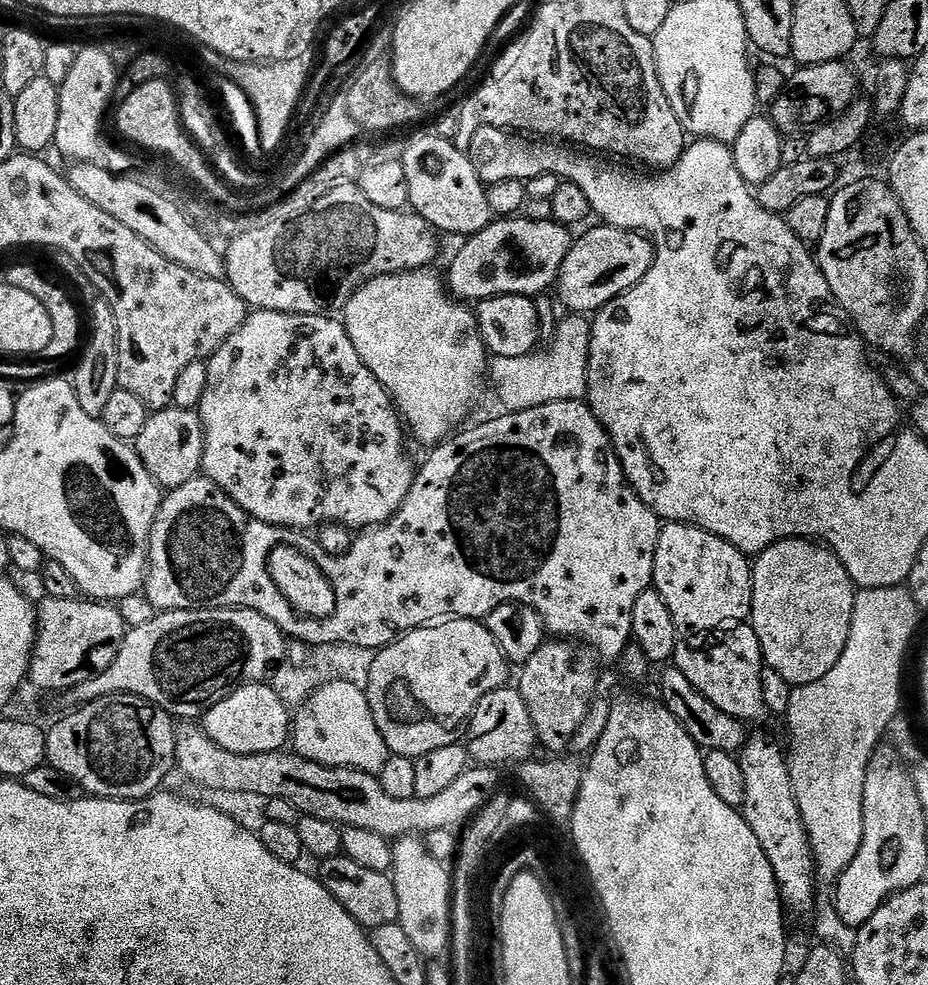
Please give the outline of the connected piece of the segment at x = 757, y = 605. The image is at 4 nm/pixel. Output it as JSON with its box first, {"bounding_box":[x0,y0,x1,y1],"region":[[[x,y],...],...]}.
{"bounding_box":[750,538,858,686],"region":[[[797,538],[795,540],[779,540],[778,543],[769,546],[769,548],[760,553],[759,556],[755,557],[754,563],[751,565],[751,570],[752,614],[750,623],[752,628],[756,631],[760,649],[764,652],[765,665],[767,665],[769,669],[772,667],[773,670],[788,683],[788,686],[809,684],[810,682],[818,682],[822,678],[826,678],[826,674],[830,674],[830,670],[834,670],[838,658],[842,658],[842,650],[846,650],[846,642],[850,638],[854,602],[856,601],[856,593],[858,591],[856,585],[852,583],[852,579],[850,578],[850,574],[846,570],[844,563],[833,554],[831,548],[819,542]]]}

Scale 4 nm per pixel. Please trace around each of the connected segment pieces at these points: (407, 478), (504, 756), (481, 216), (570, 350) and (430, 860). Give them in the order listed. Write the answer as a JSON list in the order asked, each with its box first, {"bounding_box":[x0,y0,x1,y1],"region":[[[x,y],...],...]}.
[{"bounding_box":[198,311,414,530],"region":[[[253,311],[248,319],[244,321],[244,325],[235,332],[227,342],[220,347],[207,361],[209,378],[205,393],[202,394],[201,402],[198,407],[200,420],[204,425],[204,461],[202,472],[207,479],[213,480],[215,484],[221,488],[233,502],[242,510],[246,510],[253,520],[261,520],[267,524],[273,524],[275,528],[290,528],[293,530],[316,530],[326,524],[344,524],[347,528],[353,530],[363,530],[366,528],[375,528],[377,524],[385,524],[394,513],[402,506],[402,502],[410,494],[410,486],[414,475],[414,464],[408,461],[408,456],[404,453],[404,436],[406,437],[406,428],[402,423],[401,417],[396,411],[395,404],[392,403],[391,396],[382,386],[382,382],[378,382],[378,378],[374,378],[374,374],[362,362],[362,358],[358,358],[358,350],[354,350],[354,342],[350,342],[348,331],[345,330],[343,323],[339,319],[332,320],[331,315],[326,316],[299,316],[293,312],[261,312]]]},{"bounding_box":[466,686,538,766],"region":[[[505,686],[486,694],[486,698],[482,698],[482,702],[478,702],[478,706],[473,710],[472,719],[466,725],[467,732],[466,747],[469,757],[480,766],[505,766],[504,764],[519,766],[524,761],[533,759],[538,752],[534,722],[530,718],[530,710],[526,708],[519,687],[516,686]]]},{"bounding_box":[402,136,494,238],"region":[[[416,136],[404,148],[402,153],[406,170],[406,186],[408,187],[408,203],[415,212],[437,233],[449,232],[452,236],[467,238],[478,234],[485,226],[491,224],[494,217],[488,201],[488,190],[480,175],[474,170],[467,151],[456,147],[451,139],[444,136]]]},{"bounding_box":[490,314,592,412],"region":[[[568,314],[556,328],[552,336],[552,345],[543,352],[537,350],[518,358],[495,357],[490,364],[490,384],[496,387],[496,396],[500,399],[501,409],[508,412],[521,412],[537,408],[559,400],[584,400],[588,395],[588,351],[592,337],[592,325],[584,314]]]},{"bounding_box":[390,835,454,958],"region":[[[419,835],[406,836],[393,843],[390,877],[398,894],[398,922],[425,958],[440,956],[443,952],[445,955],[450,948],[454,880],[446,869],[431,856]]]}]

